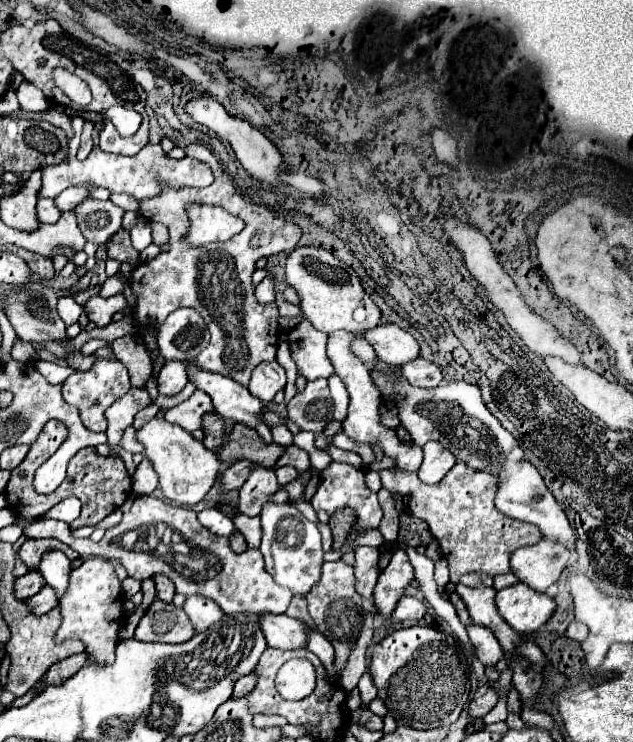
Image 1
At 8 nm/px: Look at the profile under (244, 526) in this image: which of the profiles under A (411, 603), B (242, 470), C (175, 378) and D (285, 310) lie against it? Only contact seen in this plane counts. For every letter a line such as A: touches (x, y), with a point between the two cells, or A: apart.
A: apart
B: apart
C: apart
D: apart

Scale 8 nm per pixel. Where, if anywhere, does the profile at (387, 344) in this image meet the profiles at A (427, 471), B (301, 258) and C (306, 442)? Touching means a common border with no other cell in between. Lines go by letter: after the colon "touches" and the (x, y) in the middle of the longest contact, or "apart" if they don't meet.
A: apart
B: touches (371, 328)
C: apart

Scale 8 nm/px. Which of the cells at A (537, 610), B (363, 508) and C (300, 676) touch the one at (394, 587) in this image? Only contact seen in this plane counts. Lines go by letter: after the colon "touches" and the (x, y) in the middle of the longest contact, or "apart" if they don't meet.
A: apart
B: apart
C: apart

